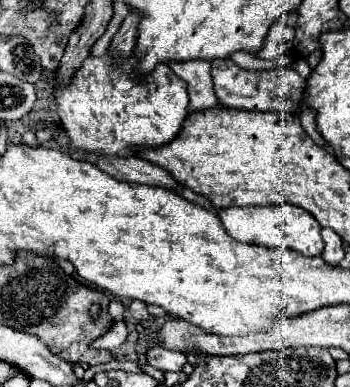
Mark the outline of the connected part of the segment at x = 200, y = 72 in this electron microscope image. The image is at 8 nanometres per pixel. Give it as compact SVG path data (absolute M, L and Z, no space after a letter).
M191 60L185 64L173 64L171 68L181 80L187 82L187 92L189 92L189 110L191 112L201 112L217 106L217 98L213 92L213 82L211 82L211 64L201 62L201 60Z

